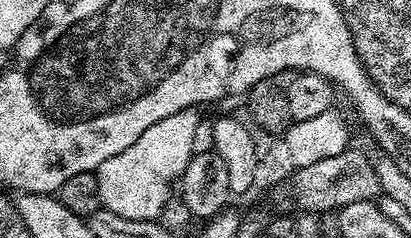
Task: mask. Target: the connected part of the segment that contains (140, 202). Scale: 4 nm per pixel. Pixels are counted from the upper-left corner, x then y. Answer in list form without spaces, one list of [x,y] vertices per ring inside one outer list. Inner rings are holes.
[[[198,108],[186,109],[161,123],[153,123],[137,143],[125,147],[121,155],[113,155],[97,170],[99,200],[102,208],[125,219],[154,221],[162,218],[163,208],[172,200],[171,184],[183,176],[185,167],[196,152],[195,136],[199,133]]]

